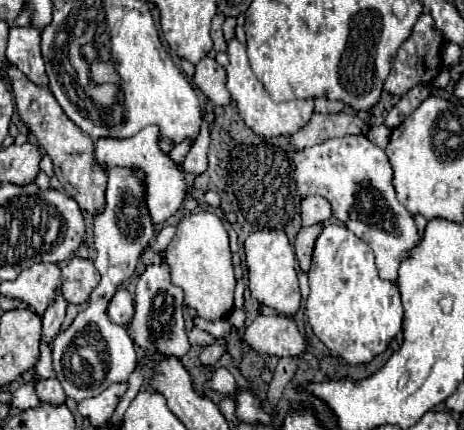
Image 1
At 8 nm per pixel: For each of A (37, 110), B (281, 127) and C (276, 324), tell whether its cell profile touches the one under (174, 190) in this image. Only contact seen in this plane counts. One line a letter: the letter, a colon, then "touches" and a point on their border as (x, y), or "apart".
A: touches (95, 158)
B: apart
C: apart

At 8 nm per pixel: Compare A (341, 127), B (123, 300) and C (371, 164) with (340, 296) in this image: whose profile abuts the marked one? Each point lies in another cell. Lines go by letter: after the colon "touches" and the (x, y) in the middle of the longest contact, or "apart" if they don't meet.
A: apart
B: apart
C: touches (372, 252)

